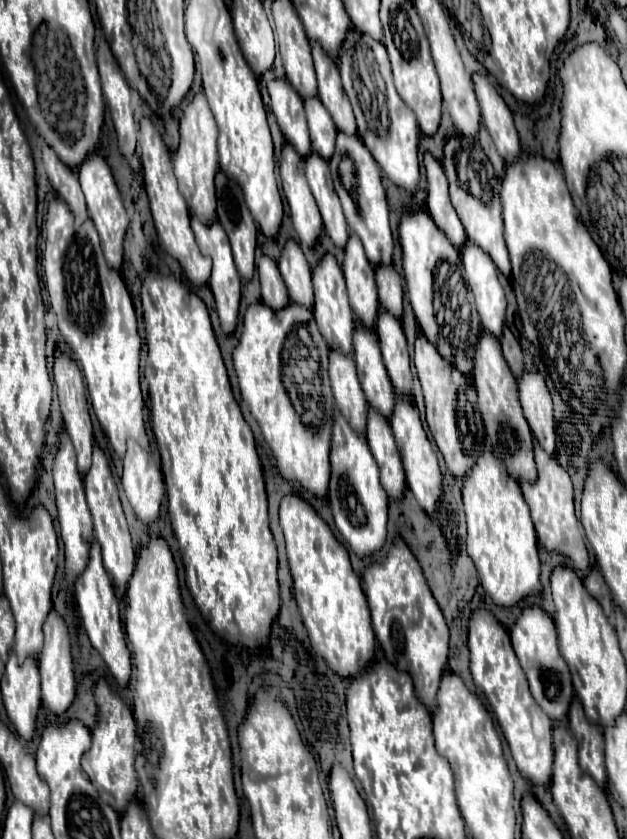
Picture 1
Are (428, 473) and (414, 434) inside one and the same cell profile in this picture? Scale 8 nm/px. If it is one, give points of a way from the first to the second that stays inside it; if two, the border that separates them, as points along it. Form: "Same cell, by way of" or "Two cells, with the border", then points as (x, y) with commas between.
Same cell, by way of (425, 468)

